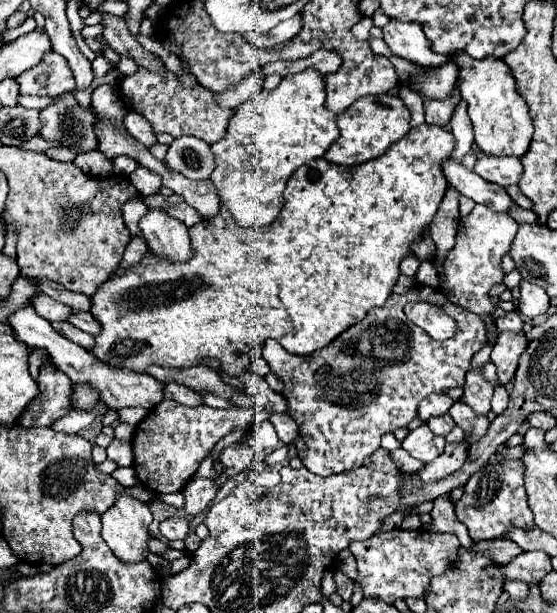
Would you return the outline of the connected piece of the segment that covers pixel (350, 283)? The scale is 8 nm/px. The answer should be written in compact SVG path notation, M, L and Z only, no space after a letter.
M381 94L381 96L363 96L359 100L355 100L343 114L337 116L337 124L339 124L339 138L329 146L329 150L323 154L323 158L311 160L305 166L301 166L289 180L287 180L287 188L285 188L285 204L281 208L281 216L279 220L275 220L271 226L267 228L241 228L235 218L229 214L229 210L225 206L221 206L217 218L211 220L201 220L199 224L189 228L191 234L191 250L195 250L191 262L163 262L163 258L159 258L153 250L149 250L143 260L125 270L123 274L115 274L111 276L107 282L103 282L97 292L91 296L91 314L93 318L99 322L99 326L103 326L103 330L95 336L95 346L91 348L91 354L97 356L99 362L111 364L115 368L127 368L133 370L137 374L145 374L145 368L151 364L157 366L167 366L167 368L191 368L195 364L199 364L205 358L215 358L219 360L219 370L231 378L237 378L245 368L249 368L249 364L253 362L253 358L257 358L261 354L261 348L265 344L267 338L277 340L289 354L311 354L317 352L325 346L329 346L341 332L345 332L349 326L361 322L367 314L369 308L375 306L383 306L385 300L391 296L391 288L395 286L397 278L399 278L399 262L401 258L405 258L407 254L411 254L411 242L415 238L419 238L423 234L425 228L429 228L435 212L439 210L439 204L445 196L447 190L447 180L441 174L441 162L445 158L451 156L455 140L453 134L441 126L429 126L423 124L419 128L413 128L409 132L409 110L403 104L403 100L399 96L393 94Z

